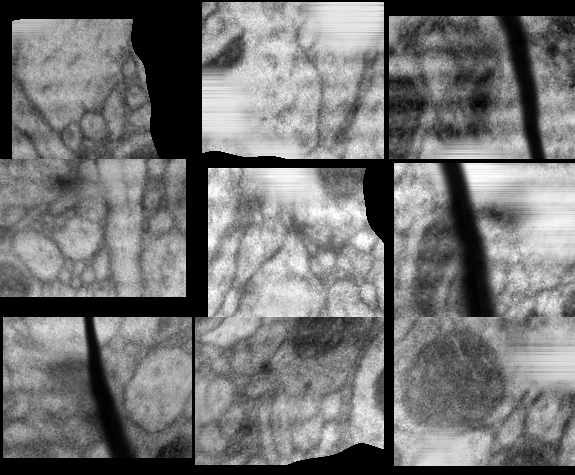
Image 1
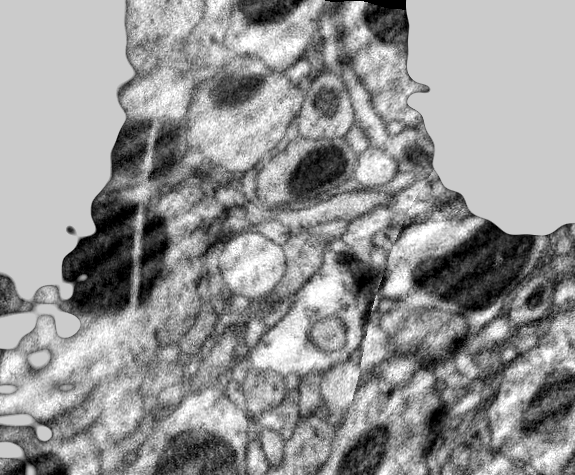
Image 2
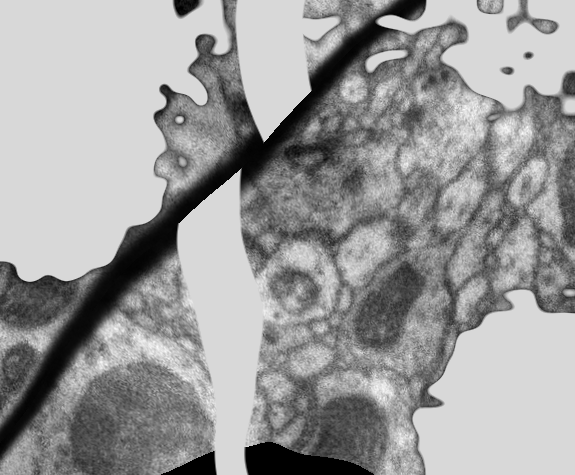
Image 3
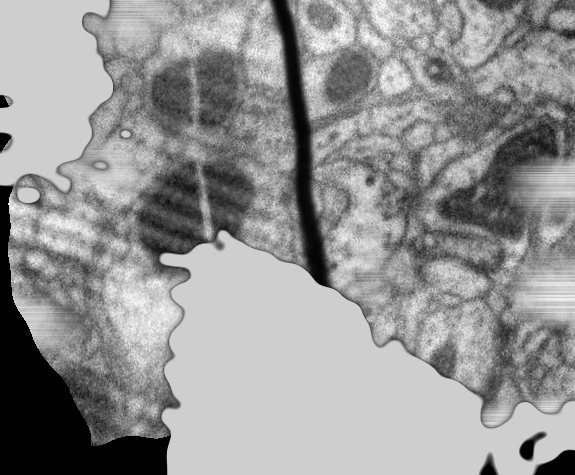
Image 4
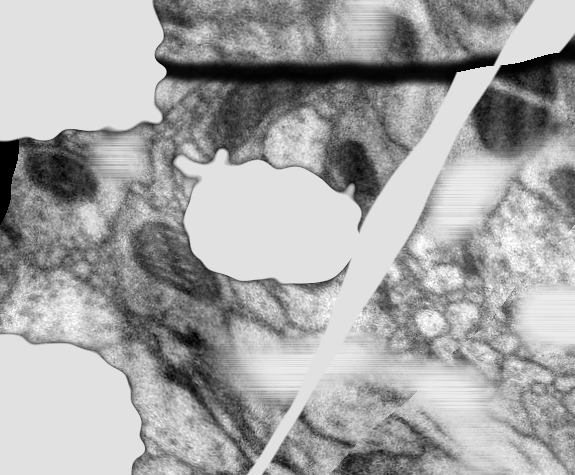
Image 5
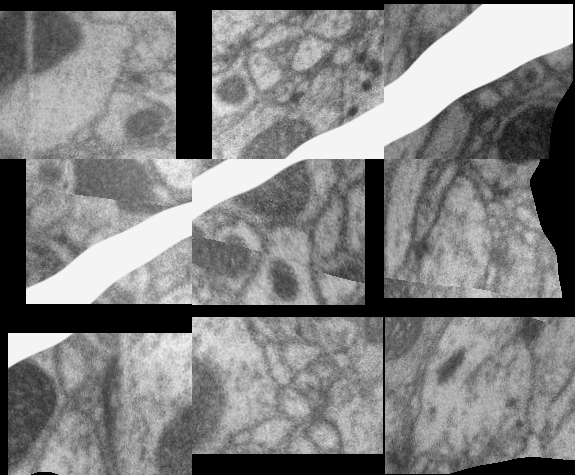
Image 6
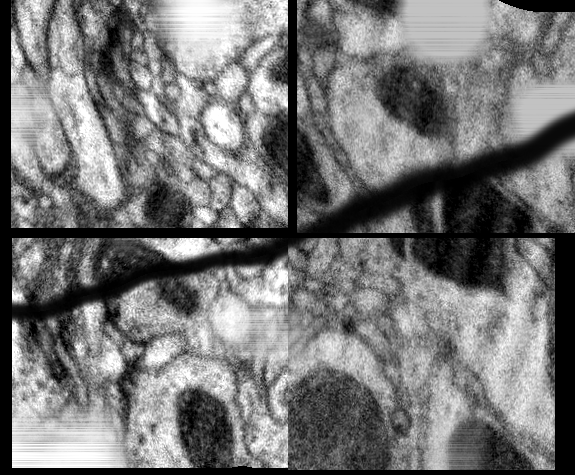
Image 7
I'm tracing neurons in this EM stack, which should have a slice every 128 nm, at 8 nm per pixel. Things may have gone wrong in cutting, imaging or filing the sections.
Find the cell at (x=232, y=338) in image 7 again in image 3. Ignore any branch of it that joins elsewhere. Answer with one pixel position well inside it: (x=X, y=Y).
(x=305, y=364)

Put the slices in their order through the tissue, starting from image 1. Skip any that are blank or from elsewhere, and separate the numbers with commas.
1, 6, 5, 3, 7, 2, 4

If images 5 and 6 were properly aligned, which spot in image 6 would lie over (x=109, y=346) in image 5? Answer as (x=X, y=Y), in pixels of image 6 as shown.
(x=480, y=321)

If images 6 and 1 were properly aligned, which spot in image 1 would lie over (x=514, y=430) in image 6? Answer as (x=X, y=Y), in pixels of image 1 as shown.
(x=302, y=146)

